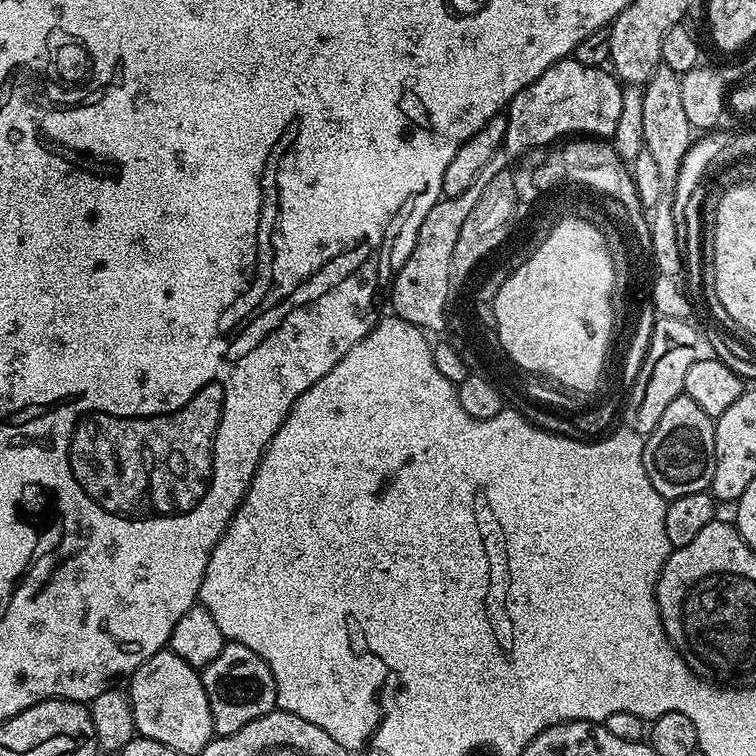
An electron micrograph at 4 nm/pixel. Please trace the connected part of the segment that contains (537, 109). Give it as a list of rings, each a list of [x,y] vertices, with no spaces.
[[[575,58],[558,61],[542,78],[530,82],[526,90],[518,90],[506,109],[508,125],[503,151],[509,157],[524,156],[531,148],[544,148],[563,136],[573,138],[610,138],[614,134],[614,126],[618,126],[618,118],[622,115],[622,94],[624,88],[621,81],[607,67],[595,68],[582,66]]]

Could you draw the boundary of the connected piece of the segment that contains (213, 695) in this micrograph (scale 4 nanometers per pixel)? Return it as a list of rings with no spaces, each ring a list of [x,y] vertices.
[[[225,643],[222,654],[200,672],[200,681],[206,690],[206,702],[210,702],[212,730],[216,736],[234,734],[234,730],[242,730],[242,726],[250,726],[250,722],[277,711],[276,683],[270,666],[254,650],[241,644]]]

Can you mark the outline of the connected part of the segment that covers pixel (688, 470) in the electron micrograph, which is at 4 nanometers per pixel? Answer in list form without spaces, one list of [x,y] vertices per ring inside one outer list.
[[[681,394],[666,406],[658,426],[644,441],[644,465],[646,474],[664,499],[682,498],[682,494],[698,494],[709,491],[714,478],[714,417],[706,414],[694,398]]]

